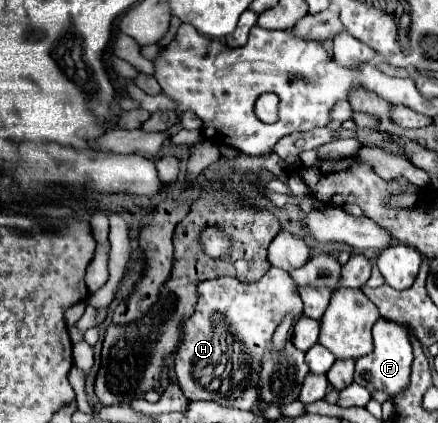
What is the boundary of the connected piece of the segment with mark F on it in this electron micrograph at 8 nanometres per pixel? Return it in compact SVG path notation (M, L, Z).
M378 321L372 329L374 337L374 351L366 357L360 357L356 361L354 381L358 385L364 385L368 391L386 391L390 397L402 393L410 383L410 367L414 361L412 355L412 343L408 331L394 321Z

